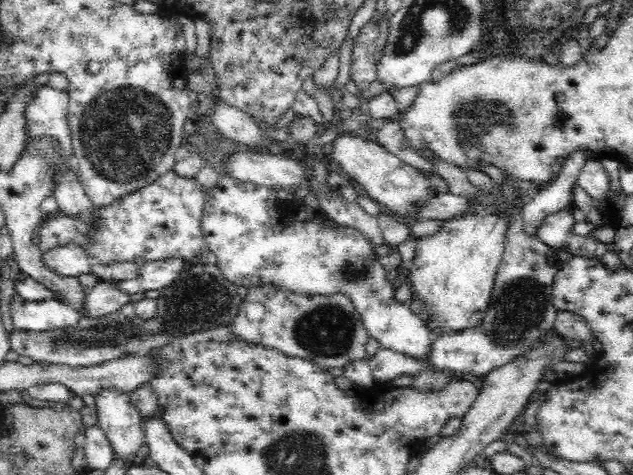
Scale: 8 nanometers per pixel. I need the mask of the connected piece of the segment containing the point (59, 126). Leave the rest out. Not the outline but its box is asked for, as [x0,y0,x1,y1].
[26,85,75,164]

